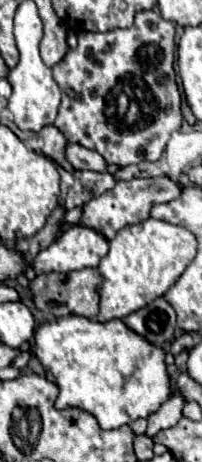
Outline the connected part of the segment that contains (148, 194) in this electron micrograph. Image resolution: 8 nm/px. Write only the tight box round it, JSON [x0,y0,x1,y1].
[80,176,182,240]

